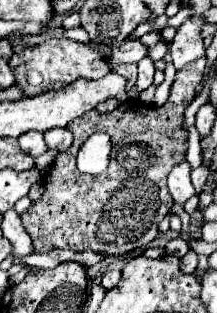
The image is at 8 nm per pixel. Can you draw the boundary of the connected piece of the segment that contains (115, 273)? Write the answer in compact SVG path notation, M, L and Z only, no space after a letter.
M107 269L105 275L103 275L103 289L109 289L109 287L115 287L117 283L121 281L121 269Z

